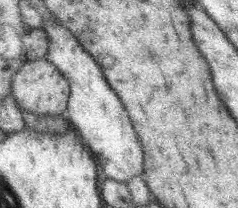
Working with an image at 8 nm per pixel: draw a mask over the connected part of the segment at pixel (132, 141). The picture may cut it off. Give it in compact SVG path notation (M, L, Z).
M46 21L44 28L47 30L52 50L47 59L57 64L62 73L70 79L72 85L72 98L66 115L83 136L90 149L102 165L108 178L128 183L133 178L145 176L146 154L142 146L141 137L126 108L125 101L110 84L102 65L96 57L84 47L82 41L67 26L58 21Z

